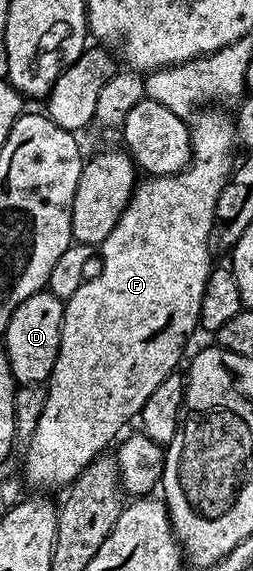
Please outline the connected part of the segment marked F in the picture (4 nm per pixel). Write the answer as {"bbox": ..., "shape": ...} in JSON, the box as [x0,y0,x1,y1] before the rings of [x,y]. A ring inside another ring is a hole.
{"bbox":[22,108,236,492],"shape":[[[206,108],[193,119],[190,126],[191,144],[193,146],[193,158],[189,166],[181,173],[174,175],[160,175],[158,177],[147,177],[147,182],[139,181],[134,188],[134,194],[130,202],[124,208],[120,220],[108,232],[108,236],[103,240],[100,253],[102,253],[102,267],[98,270],[98,275],[87,277],[80,288],[72,297],[65,299],[62,312],[62,335],[60,336],[60,352],[56,356],[56,364],[52,368],[45,387],[46,398],[42,400],[42,411],[38,419],[34,421],[34,429],[29,431],[30,443],[26,446],[26,459],[22,462],[22,470],[26,473],[26,482],[30,486],[43,486],[43,491],[50,492],[53,486],[65,488],[92,464],[94,458],[103,455],[106,445],[129,424],[130,418],[137,419],[142,413],[144,404],[160,384],[169,374],[175,373],[179,369],[178,361],[182,358],[182,349],[186,346],[186,341],[193,336],[194,330],[199,329],[198,317],[200,316],[200,300],[204,300],[204,288],[208,284],[208,276],[212,269],[210,262],[210,242],[212,246],[212,235],[216,227],[214,217],[218,215],[218,201],[222,195],[222,190],[230,180],[232,167],[235,165],[234,142],[236,146],[236,122],[232,117],[221,114],[221,109]]]}

